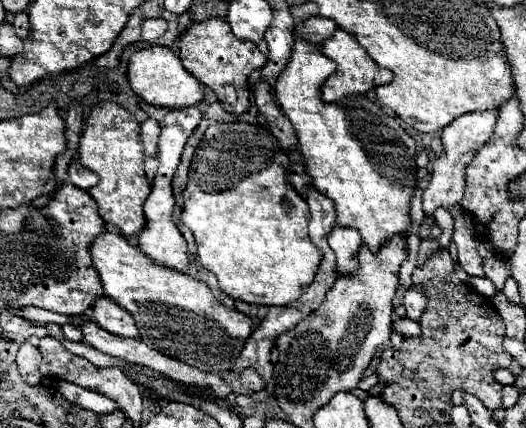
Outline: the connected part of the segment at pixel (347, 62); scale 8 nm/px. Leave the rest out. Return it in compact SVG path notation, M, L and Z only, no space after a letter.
M341 29L335 31L335 35L331 35L331 39L325 39L325 45L319 45L319 51L329 57L331 61L335 61L337 71L333 75L327 77L327 81L321 87L321 97L323 101L331 103L331 101L341 101L347 95L355 95L355 93L367 93L379 85L387 85L393 79L393 73L389 69L379 67L369 55L367 51L357 43L357 39Z

